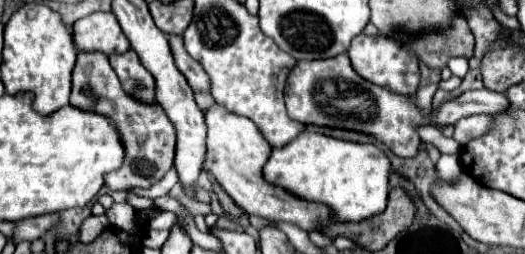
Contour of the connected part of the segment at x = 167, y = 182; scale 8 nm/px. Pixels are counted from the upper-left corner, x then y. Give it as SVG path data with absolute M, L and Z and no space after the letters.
M171 169L161 181L157 181L153 187L149 187L149 189L131 189L135 195L139 195L139 197L149 197L149 199L157 199L157 197L163 197L163 195L167 195L167 191L177 183L179 179L177 179L177 173L175 173L175 169Z

